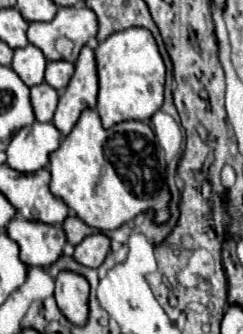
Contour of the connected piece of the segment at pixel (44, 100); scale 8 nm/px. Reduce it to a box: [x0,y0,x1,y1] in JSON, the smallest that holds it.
[30,83,58,121]

